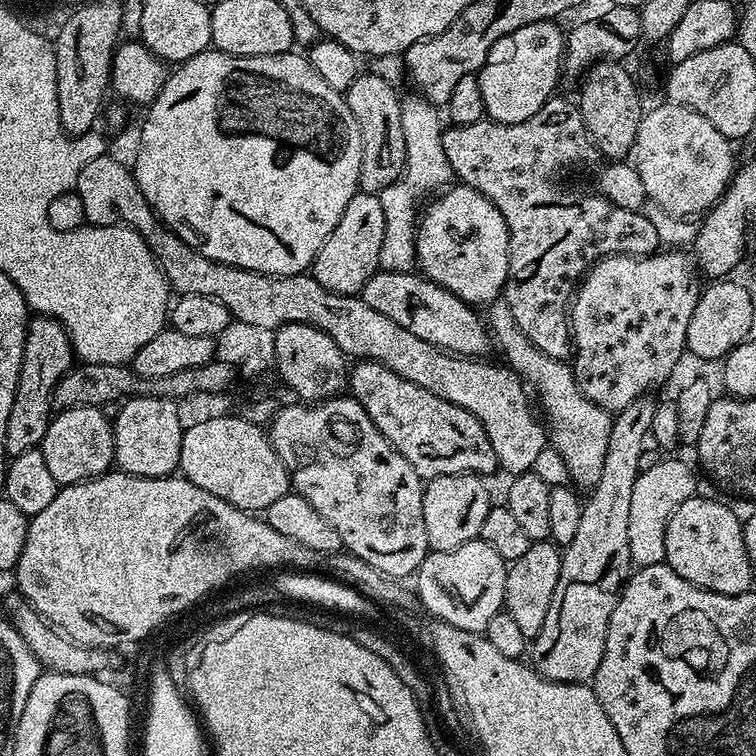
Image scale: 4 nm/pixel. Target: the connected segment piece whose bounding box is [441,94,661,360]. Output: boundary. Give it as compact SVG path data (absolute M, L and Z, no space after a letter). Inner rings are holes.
M560 94L553 95L552 99L544 103L542 110L538 110L538 114L526 118L526 122L503 124L497 120L485 118L469 124L452 124L445 127L441 134L441 142L446 152L446 161L450 162L452 167L453 177L458 178L459 183L465 184L467 188L478 190L487 200L491 200L492 205L500 211L506 222L510 254L508 255L508 280L504 283L502 298L510 306L510 314L514 314L514 322L518 322L518 330L522 330L522 334L526 334L526 338L530 338L530 342L534 342L534 346L538 346L538 350L542 350L542 354L555 360L564 360L570 352L570 305L574 299L574 289L577 287L578 281L591 265L604 256L651 256L661 247L658 230L654 230L650 218L646 218L640 212L631 212L625 208L614 206L609 202L607 196L599 195L595 191L592 191L593 193L579 192L576 188L567 188L566 185L560 184L560 176L556 172L562 171L563 168L572 168L575 164L584 164L591 156L594 156L594 145L589 140L584 120L580 117L579 103L572 101L571 104L570 101L563 100Z

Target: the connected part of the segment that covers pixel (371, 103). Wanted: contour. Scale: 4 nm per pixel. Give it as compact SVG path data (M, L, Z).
M368 70L357 76L354 86L343 93L344 101L350 106L350 114L354 114L354 122L358 122L358 130L362 134L362 166L360 167L361 192L379 194L386 186L390 186L397 177L404 175L406 162L406 142L402 134L401 97L396 97L393 81L376 75Z

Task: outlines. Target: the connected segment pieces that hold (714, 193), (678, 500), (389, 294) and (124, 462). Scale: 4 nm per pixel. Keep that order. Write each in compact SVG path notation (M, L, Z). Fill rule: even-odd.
M672 101L663 102L653 109L647 109L643 116L642 122L638 128L638 138L636 139L636 146L634 149L634 164L642 178L642 184L646 187L648 200L663 208L664 213L668 213L676 219L694 218L692 216L698 214L703 215L706 211L709 211L719 200L723 197L724 192L728 188L728 184L734 175L736 163L732 158L733 145L728 137L724 136L712 122L707 122L706 118L698 114L696 111L690 110L689 107L684 107L681 104L675 104Z
M660 460L657 464L650 465L649 468L647 465L641 471L640 477L634 482L634 495L630 498L630 554L636 568L665 563L666 526L674 510L678 510L678 506L682 506L686 498L697 495L697 492L696 476L692 473L691 466L683 464L680 460Z
M378 270L358 295L366 302L366 306L378 310L378 314L386 314L386 318L398 322L402 330L410 330L414 338L422 338L435 348L443 348L454 356L484 358L489 355L490 329L481 313L479 316L476 313L479 311L473 305L467 304L465 300L422 274L415 271Z
M133 396L122 403L122 414L112 425L115 467L121 472L142 478L162 478L173 475L180 467L185 421L180 421L177 401L167 396Z

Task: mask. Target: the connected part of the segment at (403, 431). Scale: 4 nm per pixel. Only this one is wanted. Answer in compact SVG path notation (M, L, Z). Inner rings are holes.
M376 360L357 363L350 372L350 395L370 414L374 426L391 442L414 466L420 479L427 482L436 476L453 476L471 472L473 476L488 478L492 471L497 471L494 446L482 430L482 422L466 410L430 394L414 382L406 382L394 370L382 366ZM352 388L352 389L351 389Z

